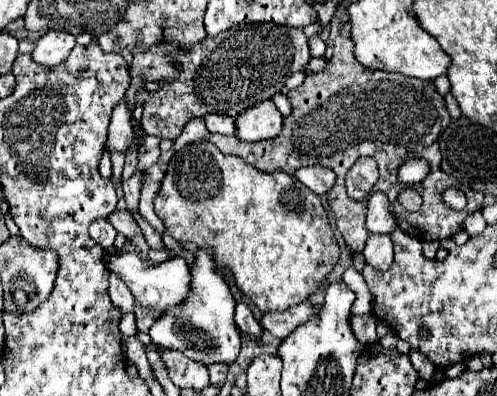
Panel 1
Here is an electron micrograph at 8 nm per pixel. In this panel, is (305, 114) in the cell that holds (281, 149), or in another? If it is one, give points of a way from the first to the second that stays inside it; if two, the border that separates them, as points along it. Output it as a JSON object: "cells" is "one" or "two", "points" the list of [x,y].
{"cells":"one","points":[[299,133]]}

